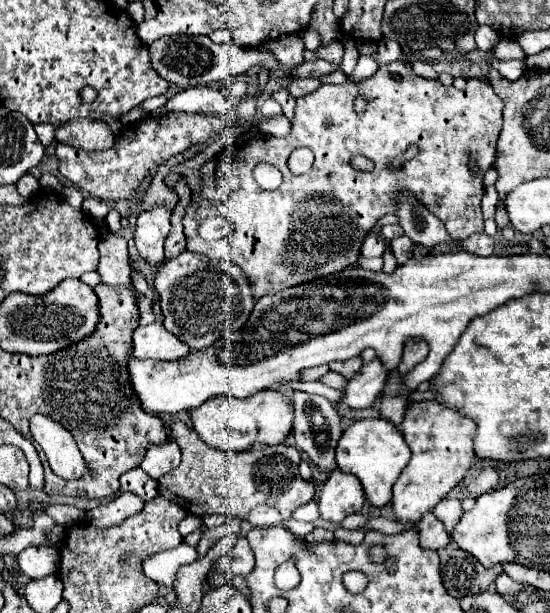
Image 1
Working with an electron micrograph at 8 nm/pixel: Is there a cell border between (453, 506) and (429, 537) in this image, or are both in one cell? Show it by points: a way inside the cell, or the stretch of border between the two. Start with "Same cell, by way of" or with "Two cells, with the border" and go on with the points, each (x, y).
Two cells, with the border (432, 511), (437, 516), (437, 519), (440, 519), (441, 523), (444, 523), (446, 530), (449, 533), (451, 533)

